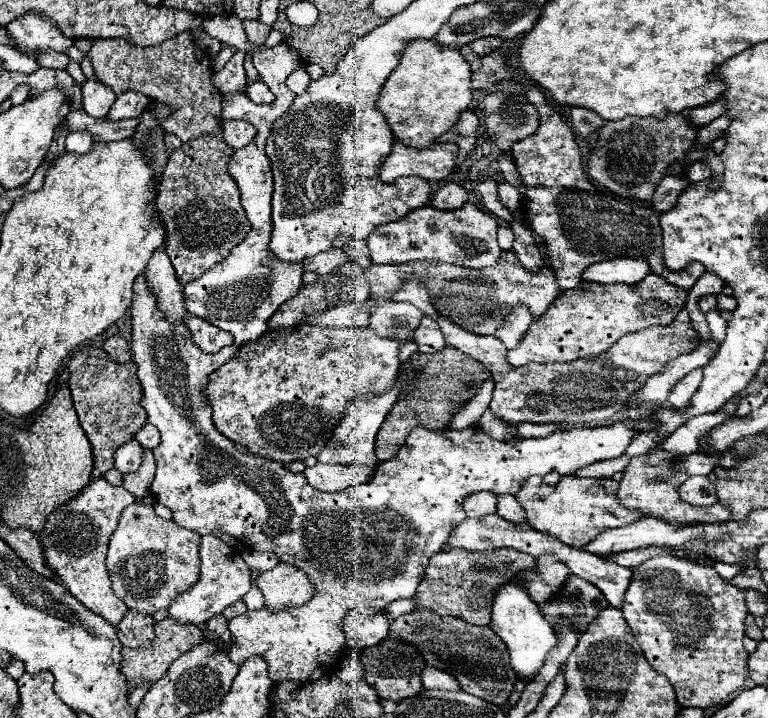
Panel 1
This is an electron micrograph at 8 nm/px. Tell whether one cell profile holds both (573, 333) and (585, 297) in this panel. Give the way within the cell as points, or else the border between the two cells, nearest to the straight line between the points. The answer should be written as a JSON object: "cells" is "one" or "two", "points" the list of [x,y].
{"cells":"one","points":[[580,316]]}

